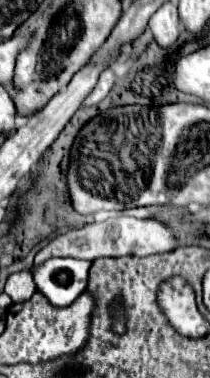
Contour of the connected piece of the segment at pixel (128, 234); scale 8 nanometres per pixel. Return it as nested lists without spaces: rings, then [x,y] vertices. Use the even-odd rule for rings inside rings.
[[[109,217],[103,223],[89,223],[55,237],[35,255],[35,265],[41,265],[51,257],[73,257],[73,259],[99,259],[99,257],[119,257],[119,255],[147,257],[153,253],[173,251],[175,247],[177,247],[175,233],[155,219]]]

